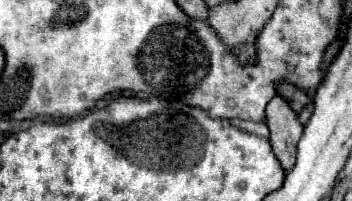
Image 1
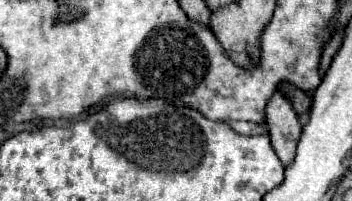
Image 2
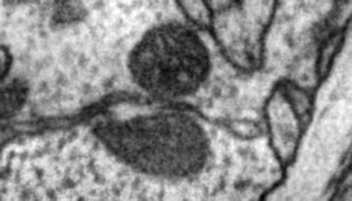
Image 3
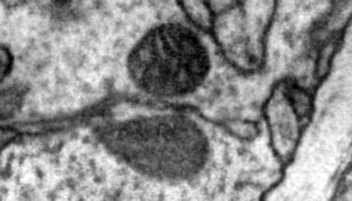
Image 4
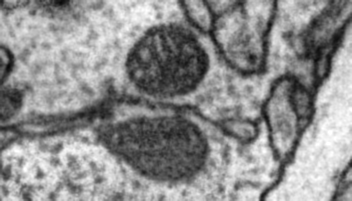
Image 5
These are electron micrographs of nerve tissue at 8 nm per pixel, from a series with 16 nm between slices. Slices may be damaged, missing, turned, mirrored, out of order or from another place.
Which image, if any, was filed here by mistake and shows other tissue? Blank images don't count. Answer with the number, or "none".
none

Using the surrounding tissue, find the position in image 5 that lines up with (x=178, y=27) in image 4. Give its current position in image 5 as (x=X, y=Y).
(x=178, y=27)

